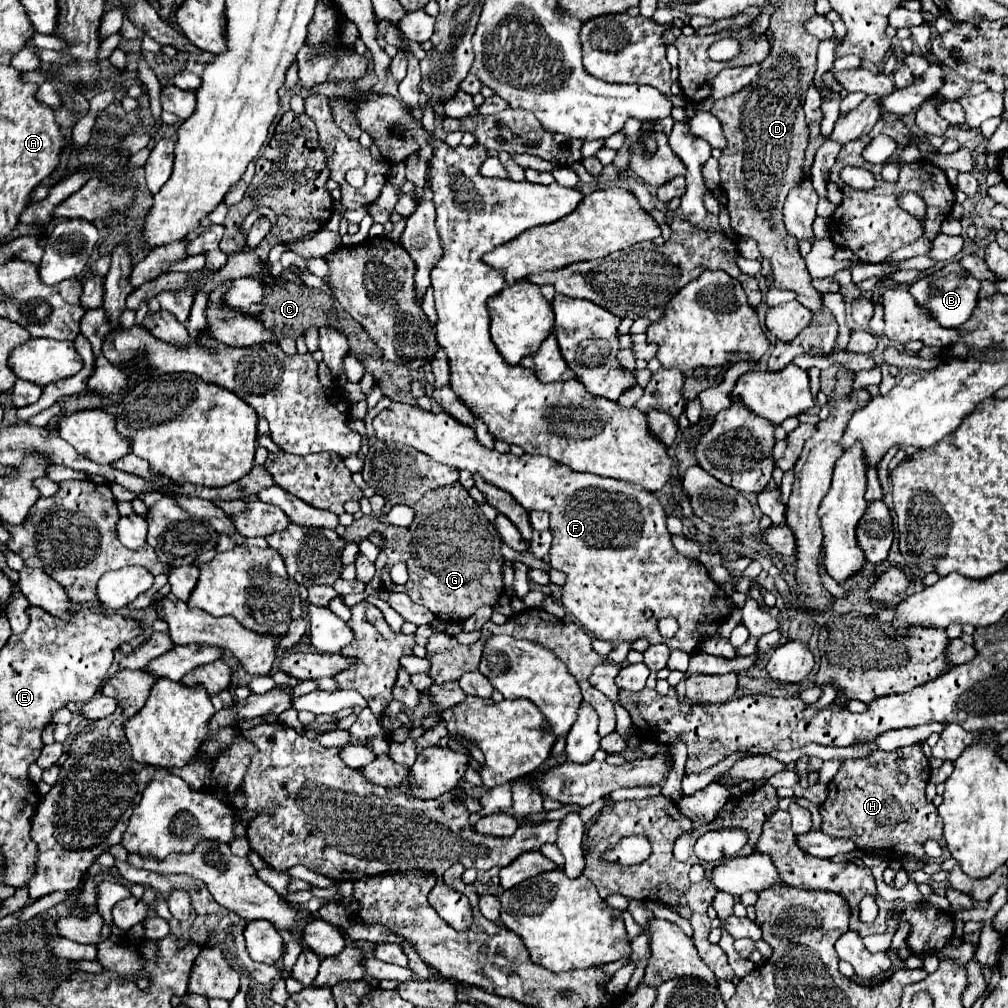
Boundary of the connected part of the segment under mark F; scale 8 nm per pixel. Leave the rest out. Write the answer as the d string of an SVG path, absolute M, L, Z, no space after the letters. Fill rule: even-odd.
M392 402L390 408L382 410L372 420L376 438L384 444L406 444L416 448L418 452L428 454L432 460L448 464L456 470L470 470L472 474L478 474L484 478L484 482L494 484L496 488L508 492L520 506L526 510L546 510L550 514L550 530L554 536L552 548L550 548L550 566L556 570L566 572L568 580L562 588L562 604L572 618L576 618L592 636L610 640L614 646L620 642L634 642L638 638L648 638L650 644L660 644L664 638L658 632L658 620L660 618L674 618L680 628L674 638L666 638L664 644L670 646L670 650L680 648L684 652L694 652L700 648L700 636L696 634L698 626L702 622L712 622L726 618L732 610L732 604L724 590L710 578L708 570L700 566L698 560L690 560L682 556L674 544L672 534L666 528L666 512L658 498L650 492L646 492L638 484L628 484L614 478L604 478L596 474L586 472L574 472L568 466L554 462L548 456L514 456L512 452L500 454L498 450L484 448L474 430L464 426L462 422L456 422L446 412L424 412L418 406ZM650 608L654 616L648 620L644 616L644 610Z

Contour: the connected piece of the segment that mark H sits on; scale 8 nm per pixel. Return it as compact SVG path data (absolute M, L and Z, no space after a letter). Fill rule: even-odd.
M912 744L894 752L874 750L866 758L844 760L834 780L828 784L828 798L820 806L822 832L836 838L850 838L856 848L886 860L900 860L904 854L926 860L930 856L924 852L924 842L932 838L942 846L942 856L936 858L936 862L944 862L950 854L936 806L930 804L924 794L928 780L930 764L922 752L922 744ZM899 756L902 764L894 762ZM901 772L910 774L906 786L898 786L897 775Z

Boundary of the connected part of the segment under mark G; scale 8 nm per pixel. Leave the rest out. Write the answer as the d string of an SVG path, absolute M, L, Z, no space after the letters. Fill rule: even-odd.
M460 482L448 484L448 486L440 486L436 490L428 490L420 500L410 504L416 510L416 518L408 528L400 528L400 526L392 526L392 524L384 524L380 522L380 518L372 512L370 516L362 516L360 520L354 520L352 526L346 528L344 540L350 542L360 542L364 538L368 538L368 534L376 528L384 534L386 538L386 566L382 570L382 580L384 586L390 592L406 592L412 602L426 606L428 610L432 610L436 614L438 620L442 622L464 622L476 608L480 606L496 606L498 598L504 592L504 582L502 582L502 570L504 570L504 558L500 554L500 546L502 540L494 528L494 524L482 514L482 510L478 508L478 504L472 500L472 496L460 486ZM396 562L406 562L410 578L404 586L396 586L390 580L390 568Z

